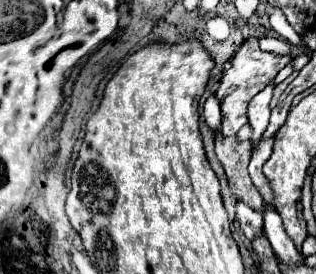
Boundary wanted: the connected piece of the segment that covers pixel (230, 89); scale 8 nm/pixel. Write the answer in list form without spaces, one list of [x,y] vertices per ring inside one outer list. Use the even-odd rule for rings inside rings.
[[[247,38],[239,52],[233,56],[229,68],[223,72],[223,80],[217,88],[217,98],[221,104],[221,132],[225,136],[235,136],[243,124],[247,124],[247,104],[255,94],[259,94],[269,80],[275,78],[275,74],[291,60],[291,56],[277,56],[271,52],[263,52],[259,48],[257,38]]]

